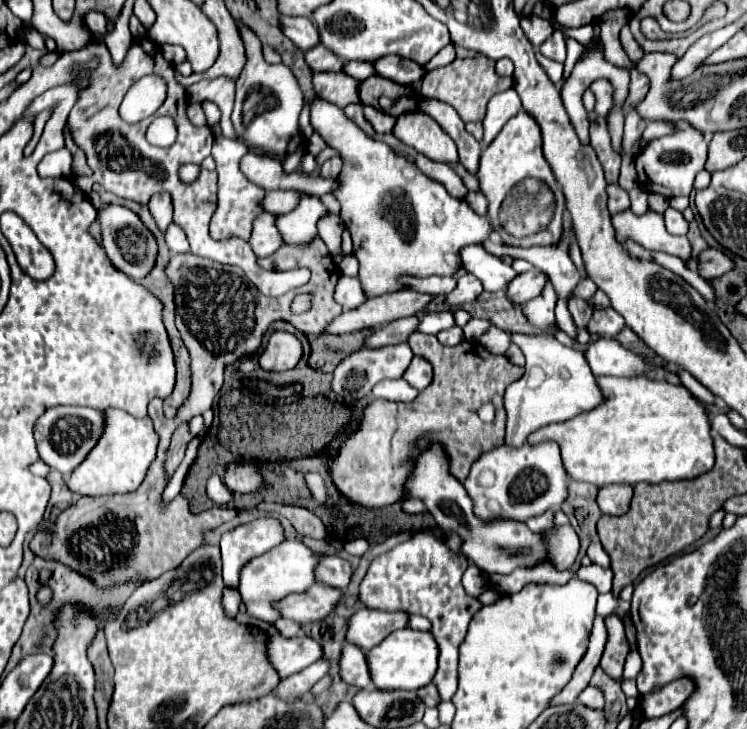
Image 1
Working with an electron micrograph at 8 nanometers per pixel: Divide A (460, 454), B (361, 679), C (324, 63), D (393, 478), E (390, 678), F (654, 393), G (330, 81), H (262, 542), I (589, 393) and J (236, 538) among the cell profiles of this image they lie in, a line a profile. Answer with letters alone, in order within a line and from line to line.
A D
B
C
E
F
G
H J
I

